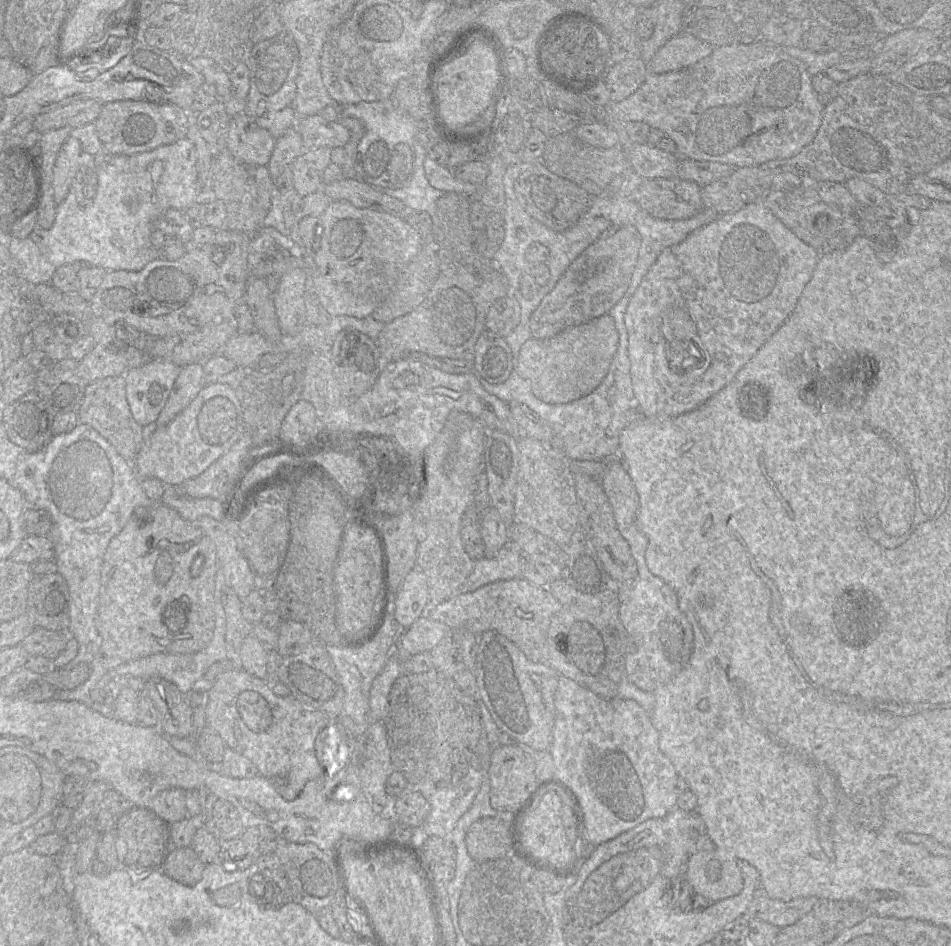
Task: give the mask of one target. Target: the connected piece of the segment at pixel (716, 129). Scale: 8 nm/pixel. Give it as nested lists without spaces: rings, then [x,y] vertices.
[[[763,39],[744,45],[735,41],[720,47],[715,47],[713,52],[684,69],[674,72],[656,74],[648,72],[643,84],[628,98],[620,102],[610,102],[605,106],[609,118],[623,123],[640,121],[648,124],[652,129],[664,131],[676,144],[679,158],[687,158],[698,161],[721,162],[737,168],[761,165],[775,159],[784,159],[797,154],[804,146],[809,144],[815,137],[823,118],[824,105],[819,101],[811,83],[811,75],[800,60],[783,52],[780,46],[768,43]]]

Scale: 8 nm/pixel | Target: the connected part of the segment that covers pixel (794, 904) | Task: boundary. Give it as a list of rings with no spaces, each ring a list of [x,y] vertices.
[[[758,887],[745,914],[749,919],[759,919],[783,928],[794,924],[811,911],[819,901],[821,900],[814,896],[798,897],[790,901],[772,899],[762,887]]]

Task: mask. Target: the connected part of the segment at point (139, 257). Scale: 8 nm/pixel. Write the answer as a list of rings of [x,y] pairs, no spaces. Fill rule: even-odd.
[[[184,138],[143,153],[110,156],[96,170],[79,171],[67,196],[57,206],[51,228],[43,229],[36,226],[27,238],[9,237],[14,271],[29,283],[45,284],[51,281],[59,267],[72,262],[83,262],[107,271],[141,270],[151,260],[158,258],[157,251],[150,242],[154,221],[169,208],[185,211],[196,203],[196,197],[200,192],[196,162],[196,148],[189,139]],[[93,173],[97,175],[96,193],[92,199],[86,199],[86,175],[91,176]]]

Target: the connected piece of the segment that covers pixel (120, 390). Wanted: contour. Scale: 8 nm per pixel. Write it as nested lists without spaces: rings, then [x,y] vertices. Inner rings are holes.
[[[124,376],[106,377],[88,384],[77,414],[79,424],[87,424],[94,428],[127,462],[133,463],[146,439],[146,429],[133,418],[126,397]]]

